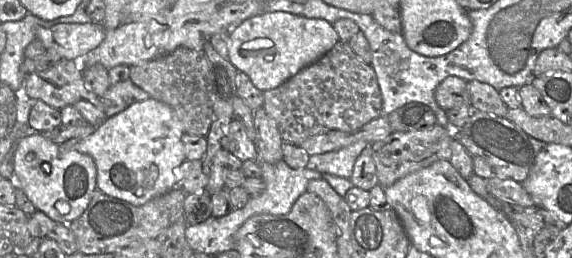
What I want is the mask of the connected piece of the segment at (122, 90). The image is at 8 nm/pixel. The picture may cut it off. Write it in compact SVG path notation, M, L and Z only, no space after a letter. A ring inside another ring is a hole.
M130 79L111 85L100 97L107 117L122 112L136 102L142 102L150 98L150 95L133 84Z

